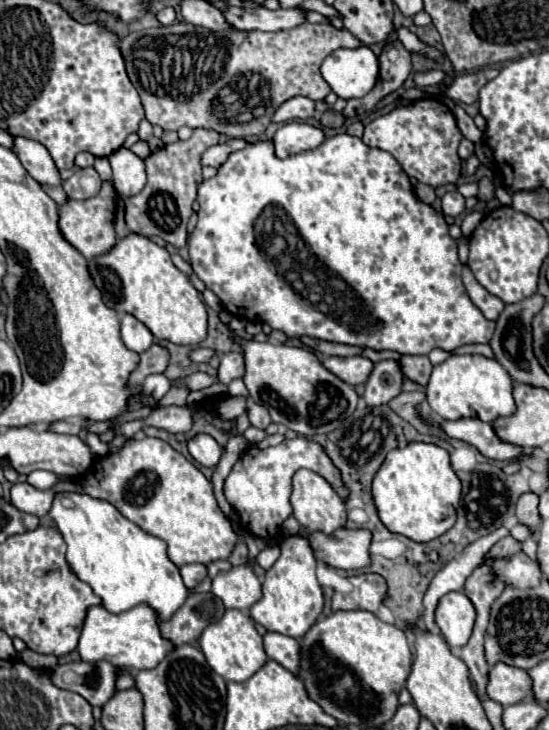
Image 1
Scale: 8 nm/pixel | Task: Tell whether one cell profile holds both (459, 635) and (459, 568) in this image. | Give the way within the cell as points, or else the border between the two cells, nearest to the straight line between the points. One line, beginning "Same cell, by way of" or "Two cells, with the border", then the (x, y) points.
Two cells, with the border (439, 632), (437, 623), (434, 619), (434, 613), (437, 604), (439, 603), (439, 600), (445, 594), (447, 594), (447, 592), (463, 590)

